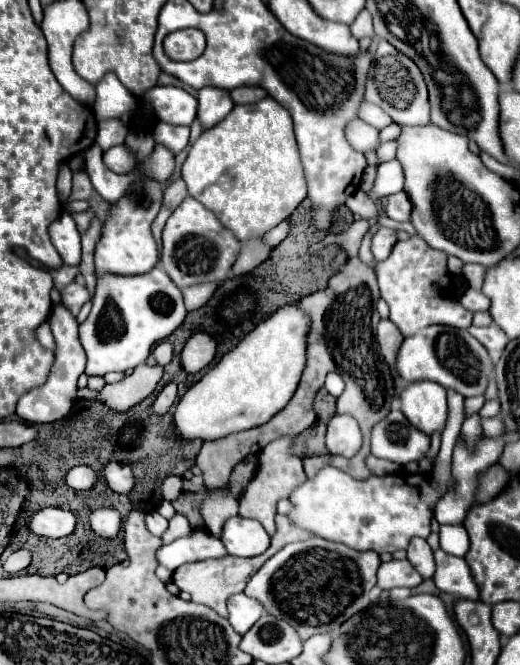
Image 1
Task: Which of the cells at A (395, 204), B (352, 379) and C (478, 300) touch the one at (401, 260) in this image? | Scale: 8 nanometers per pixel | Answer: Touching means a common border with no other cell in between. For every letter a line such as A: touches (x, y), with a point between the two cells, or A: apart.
A: apart
B: touches (377, 283)
C: touches (464, 307)

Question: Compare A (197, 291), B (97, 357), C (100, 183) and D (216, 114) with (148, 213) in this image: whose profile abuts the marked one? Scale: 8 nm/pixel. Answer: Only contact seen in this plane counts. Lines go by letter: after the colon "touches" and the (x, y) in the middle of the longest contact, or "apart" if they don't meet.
A: apart
B: touches (128, 274)
C: touches (123, 193)
D: apart

